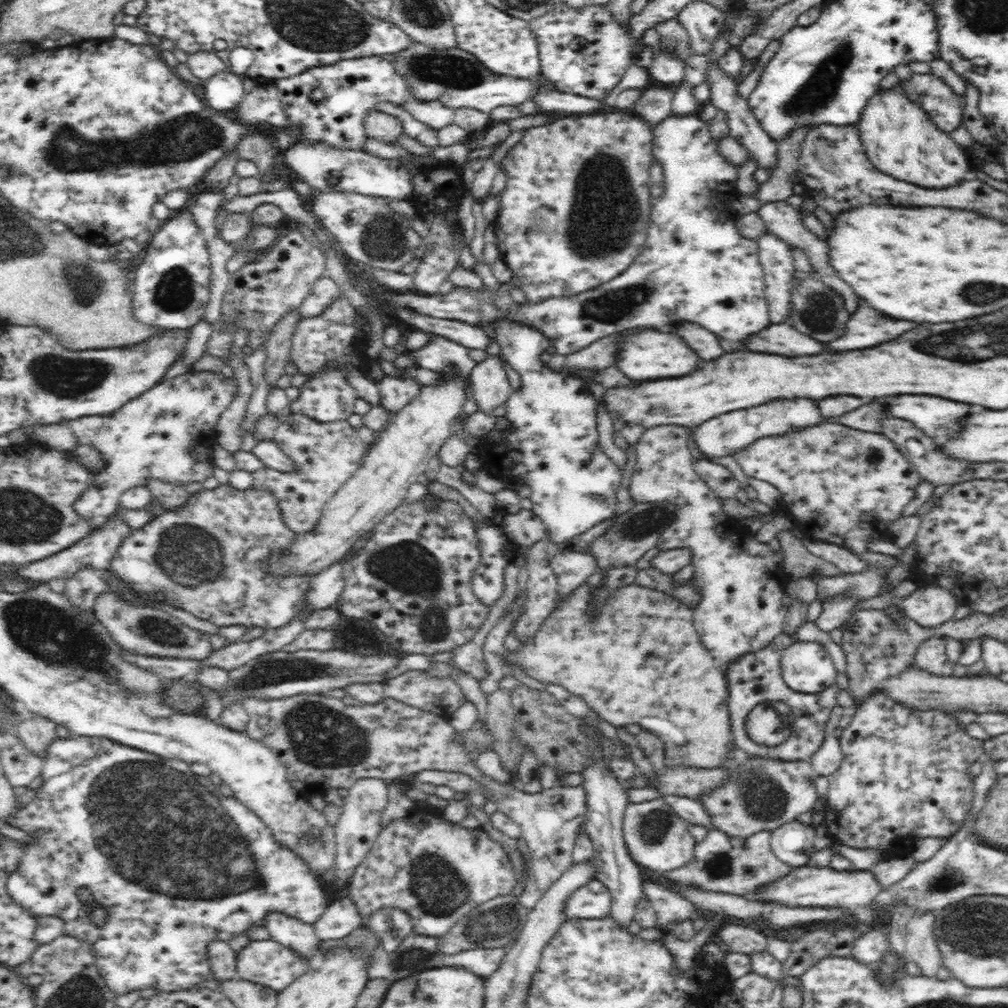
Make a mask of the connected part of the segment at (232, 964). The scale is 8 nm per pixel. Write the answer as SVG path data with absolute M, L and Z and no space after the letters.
M214 940L208 944L208 961L211 966L210 983L236 980L239 978L236 970L236 952L227 942Z

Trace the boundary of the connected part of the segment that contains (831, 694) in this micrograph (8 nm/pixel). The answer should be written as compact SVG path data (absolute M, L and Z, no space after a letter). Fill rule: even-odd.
M782 632L772 644L768 644L766 648L742 654L726 670L725 676L729 688L727 706L730 711L732 739L744 757L766 757L779 761L809 761L824 742L825 727L833 708L837 706L839 686L834 683L823 692L815 694L791 690L782 678L780 660L782 651L794 642L797 642L797 634L788 636Z

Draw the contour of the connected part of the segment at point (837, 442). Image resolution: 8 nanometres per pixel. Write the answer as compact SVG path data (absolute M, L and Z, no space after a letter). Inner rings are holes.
M831 420L784 436L758 438L732 455L746 476L778 488L783 508L801 524L804 536L844 547L854 554L869 551L868 541L891 540L889 525L912 502L921 480L915 467L881 432L862 432Z

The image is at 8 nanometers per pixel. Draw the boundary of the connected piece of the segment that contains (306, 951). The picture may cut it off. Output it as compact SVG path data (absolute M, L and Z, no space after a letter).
M270 912L264 916L264 924L270 938L308 959L312 950L318 950L321 940L313 925L292 918L283 912Z

